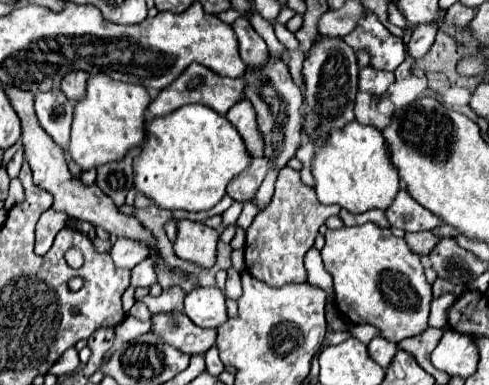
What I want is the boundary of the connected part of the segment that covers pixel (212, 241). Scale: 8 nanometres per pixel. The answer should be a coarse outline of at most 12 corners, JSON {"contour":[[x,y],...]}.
{"contour":[[181,219],[175,253],[203,267],[215,265],[219,233]]}

